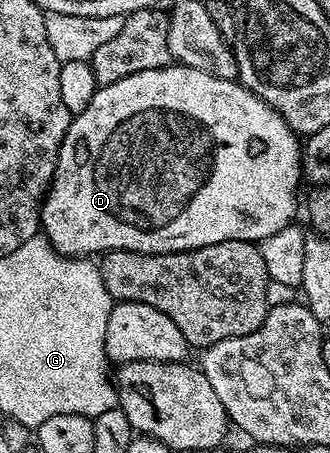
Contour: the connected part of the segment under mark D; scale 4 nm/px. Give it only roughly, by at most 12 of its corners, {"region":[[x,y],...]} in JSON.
{"region":[[238,80],[100,85],[43,198],[64,257],[261,243],[301,141]]}

